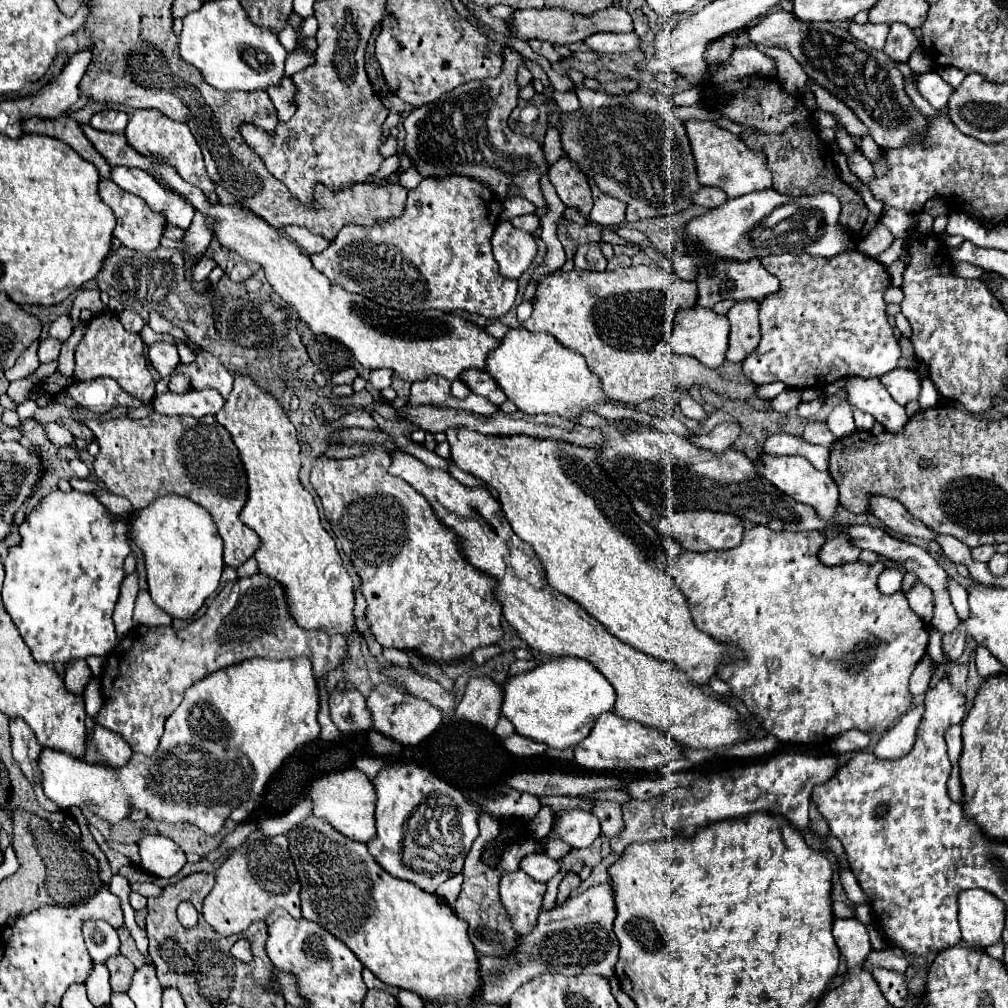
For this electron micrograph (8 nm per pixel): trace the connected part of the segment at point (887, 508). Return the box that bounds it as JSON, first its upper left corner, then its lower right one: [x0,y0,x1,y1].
[869,497,935,541]

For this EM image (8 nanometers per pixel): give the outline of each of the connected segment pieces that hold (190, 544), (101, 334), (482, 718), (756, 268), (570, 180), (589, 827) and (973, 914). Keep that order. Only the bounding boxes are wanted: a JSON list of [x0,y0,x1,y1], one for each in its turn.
[[131,495,223,619],[75,311,155,403],[455,677,503,731],[681,239,779,307],[549,159,593,217],[537,809,601,849],[957,889,1005,949]]

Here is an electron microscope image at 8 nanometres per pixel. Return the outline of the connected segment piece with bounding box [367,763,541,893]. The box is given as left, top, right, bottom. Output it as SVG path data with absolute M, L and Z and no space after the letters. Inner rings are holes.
M387 763L387 767L373 779L377 789L377 839L367 847L377 863L397 879L415 883L427 893L459 873L463 861L471 849L471 843L479 835L477 817L481 813L501 819L517 819L529 823L541 809L541 801L535 795L521 793L517 789L499 789L493 797L479 797L471 803L459 789L435 777L431 771L409 763Z

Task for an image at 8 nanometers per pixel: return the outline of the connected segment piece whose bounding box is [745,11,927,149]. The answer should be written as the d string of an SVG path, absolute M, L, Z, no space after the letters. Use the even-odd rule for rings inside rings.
M777 11L763 17L757 25L747 27L745 33L755 45L787 49L805 69L809 79L819 83L823 89L829 89L829 93L853 109L881 149L901 147L911 135L919 135L925 129L925 115L913 107L909 95L905 93L903 75L897 71L889 55L869 49L859 39L849 37L845 21L805 23L793 17L793 13Z

